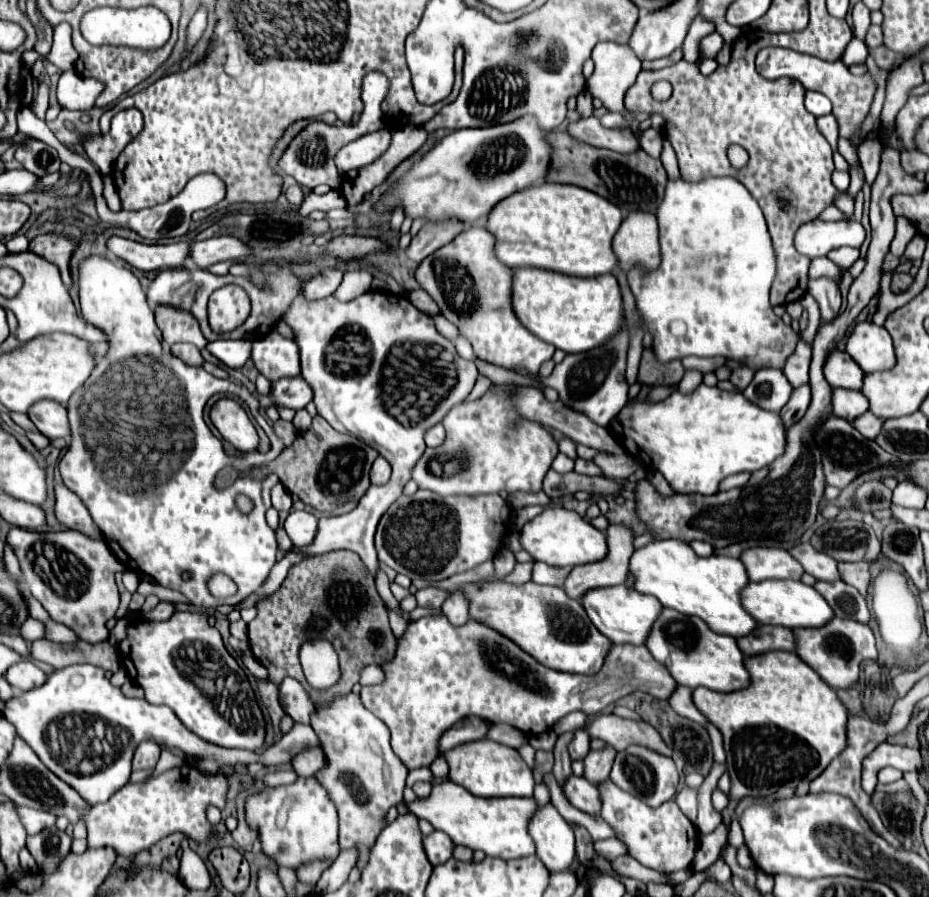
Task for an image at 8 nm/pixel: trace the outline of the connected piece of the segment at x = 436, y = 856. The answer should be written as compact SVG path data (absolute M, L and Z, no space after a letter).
M433 831L429 837L423 839L423 845L425 845L425 853L433 865L441 865L453 857L455 843L443 831Z

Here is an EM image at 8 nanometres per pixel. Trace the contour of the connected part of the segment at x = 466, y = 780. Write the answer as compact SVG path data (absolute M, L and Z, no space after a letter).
M491 739L471 741L447 749L443 753L449 765L449 779L457 785L463 785L467 791L481 797L531 797L533 795L533 773L527 763L521 759L519 751L495 743Z

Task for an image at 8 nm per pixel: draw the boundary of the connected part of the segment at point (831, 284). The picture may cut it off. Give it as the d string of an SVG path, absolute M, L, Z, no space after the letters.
M819 277L819 279L811 279L807 293L811 293L815 297L815 301L821 307L821 317L829 323L837 317L839 307L841 307L841 293L839 293L839 283L827 277Z

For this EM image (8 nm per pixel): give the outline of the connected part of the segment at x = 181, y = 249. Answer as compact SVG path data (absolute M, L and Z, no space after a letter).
M111 237L107 243L109 251L119 259L127 261L131 267L141 271L163 271L173 267L183 267L189 259L189 243L171 243L171 245L145 245L133 243L129 239Z

